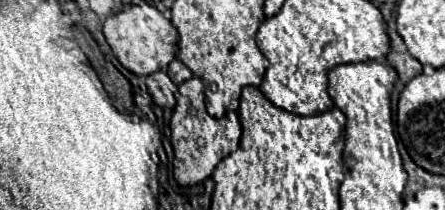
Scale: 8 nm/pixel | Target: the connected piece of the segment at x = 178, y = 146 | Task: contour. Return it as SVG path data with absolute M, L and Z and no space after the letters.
M191 77L189 81L179 85L179 97L171 117L171 145L175 151L173 175L179 185L195 185L211 177L217 163L238 149L242 135L241 123L236 112L230 111L224 118L215 119L205 111L203 87L199 87L199 83L199 77Z

